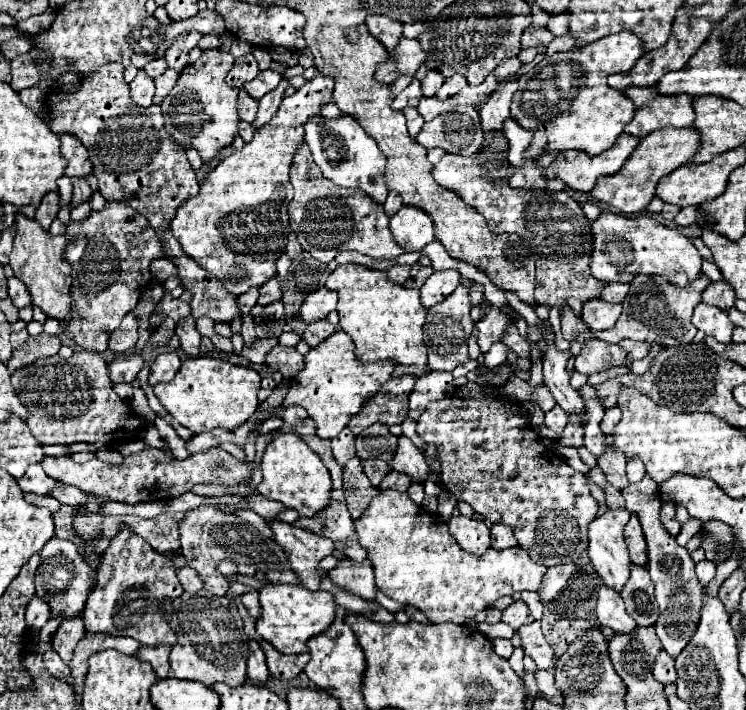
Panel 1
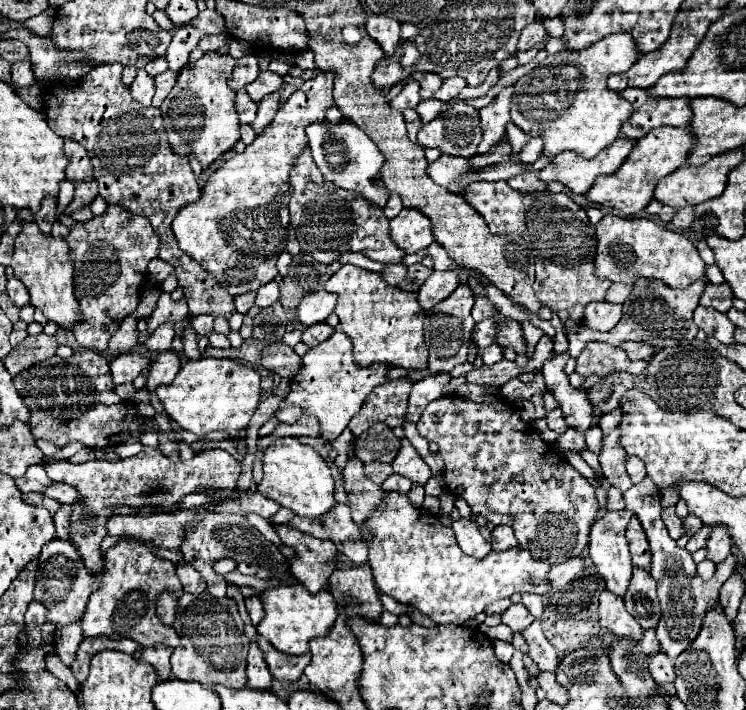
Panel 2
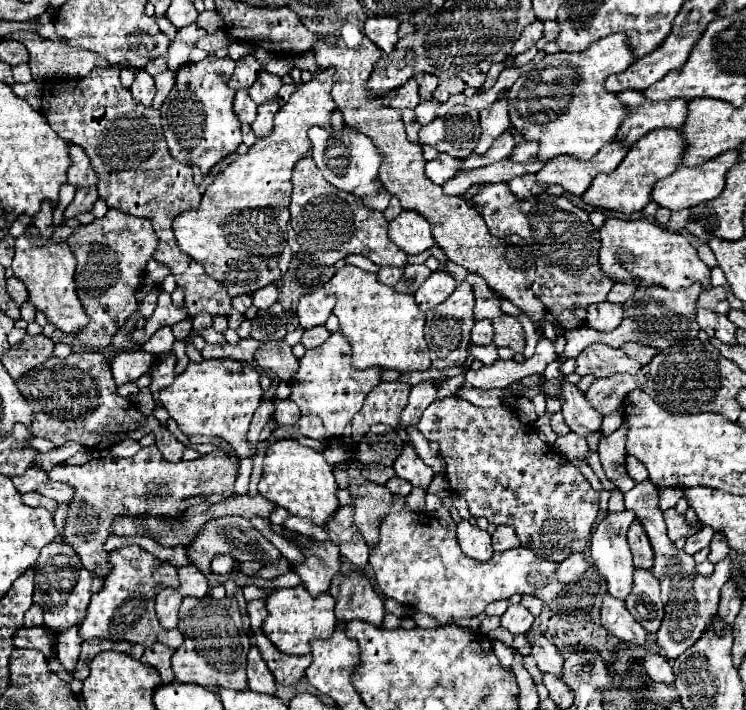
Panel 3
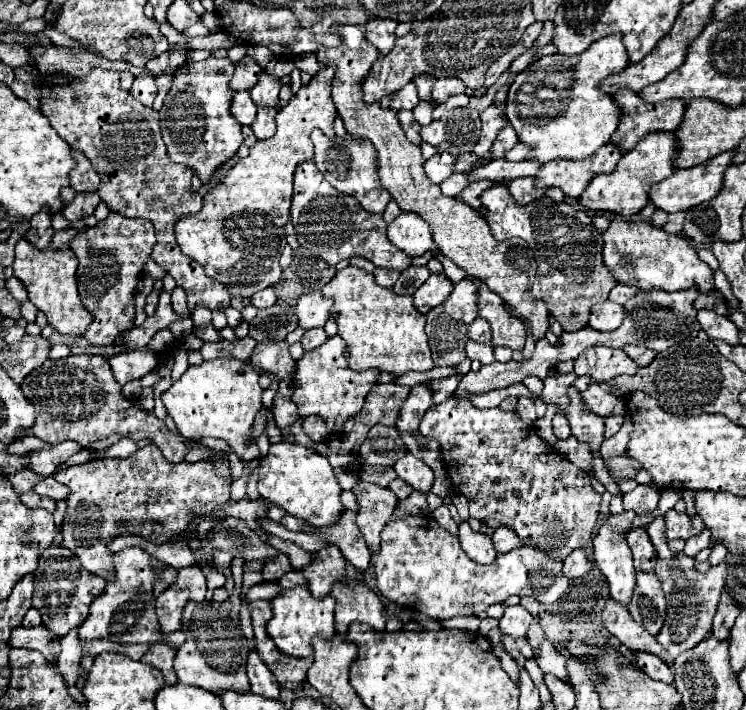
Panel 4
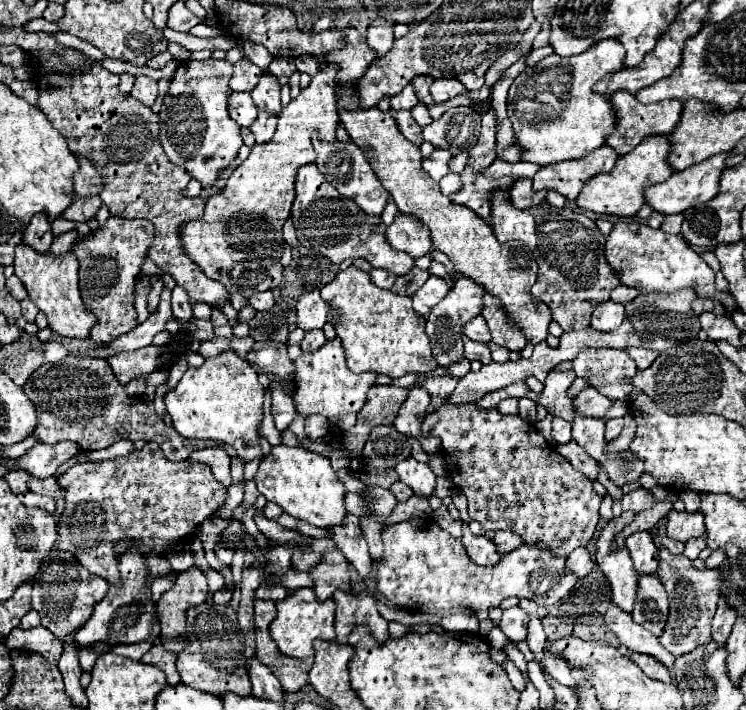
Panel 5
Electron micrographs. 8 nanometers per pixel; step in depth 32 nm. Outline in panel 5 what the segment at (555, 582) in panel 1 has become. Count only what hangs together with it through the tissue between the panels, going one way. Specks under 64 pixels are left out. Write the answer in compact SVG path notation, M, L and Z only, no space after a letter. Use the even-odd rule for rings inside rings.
M576 548L570 556L568 556L568 572L582 576L588 576L594 568L594 562L590 558L590 552L586 548Z

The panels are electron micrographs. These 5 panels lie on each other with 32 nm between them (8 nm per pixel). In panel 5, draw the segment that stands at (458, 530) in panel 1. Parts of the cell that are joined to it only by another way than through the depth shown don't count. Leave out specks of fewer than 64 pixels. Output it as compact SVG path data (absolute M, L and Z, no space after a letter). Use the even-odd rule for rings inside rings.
M468 524L462 526L464 530L464 536L462 536L462 542L468 550L468 556L472 562L480 564L480 566L492 566L492 564L498 564L500 562L500 554L494 546L494 542L486 536L474 536L468 528Z

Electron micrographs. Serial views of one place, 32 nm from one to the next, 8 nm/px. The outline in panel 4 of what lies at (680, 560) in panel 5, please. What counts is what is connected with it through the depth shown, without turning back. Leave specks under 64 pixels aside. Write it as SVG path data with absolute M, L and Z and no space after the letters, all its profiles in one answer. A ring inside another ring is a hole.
M656 518L652 524L648 524L646 532L650 534L650 540L658 552L658 566L656 566L654 574L662 582L664 596L668 602L668 614L666 614L664 626L662 626L660 634L656 636L656 640L668 650L668 654L672 658L676 658L682 652L700 644L700 640L706 640L710 636L712 618L714 618L716 604L720 600L720 592L722 592L724 580L726 580L726 564L722 562L722 564L714 566L710 572L698 572L694 568L694 558L686 556L684 552L676 554L668 548L666 534L664 534L666 532L664 518Z

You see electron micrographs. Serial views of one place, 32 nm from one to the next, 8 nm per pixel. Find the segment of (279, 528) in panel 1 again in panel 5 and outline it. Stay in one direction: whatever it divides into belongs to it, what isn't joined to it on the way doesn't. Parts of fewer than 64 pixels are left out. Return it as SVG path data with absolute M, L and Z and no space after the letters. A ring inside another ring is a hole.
M338 550L326 552L324 562L320 562L310 572L310 576L314 578L314 592L318 600L332 598L332 592L336 590L352 592L350 566L348 566L348 560L344 560L344 556Z

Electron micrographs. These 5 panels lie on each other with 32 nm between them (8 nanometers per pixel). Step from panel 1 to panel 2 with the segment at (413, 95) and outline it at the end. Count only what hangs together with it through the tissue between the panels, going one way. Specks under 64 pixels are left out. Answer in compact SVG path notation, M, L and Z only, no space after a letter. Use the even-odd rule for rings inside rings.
M410 78L402 88L402 92L390 102L390 106L396 110L404 110L404 108L416 108L418 102L420 102L420 84L416 84L416 80Z

